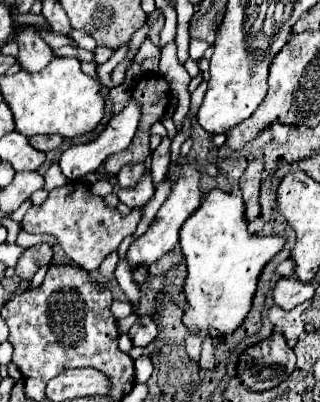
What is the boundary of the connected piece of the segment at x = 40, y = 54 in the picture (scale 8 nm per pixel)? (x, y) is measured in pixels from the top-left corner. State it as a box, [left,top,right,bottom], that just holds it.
[18,26,54,72]

